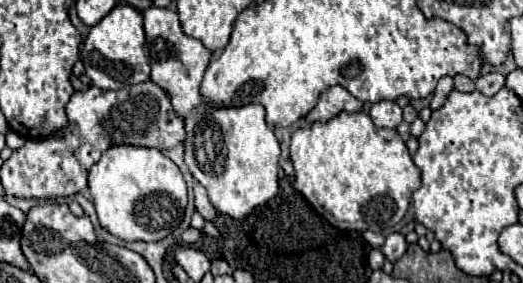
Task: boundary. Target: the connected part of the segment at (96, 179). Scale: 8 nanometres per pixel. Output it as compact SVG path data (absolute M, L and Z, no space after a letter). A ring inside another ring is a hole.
M113 145L89 171L89 189L99 223L123 241L159 241L183 219L187 187L177 165L157 149Z

